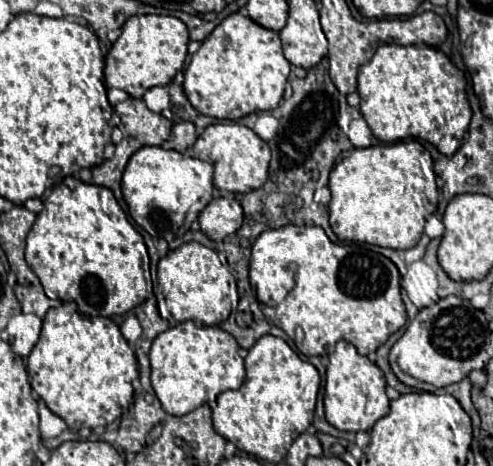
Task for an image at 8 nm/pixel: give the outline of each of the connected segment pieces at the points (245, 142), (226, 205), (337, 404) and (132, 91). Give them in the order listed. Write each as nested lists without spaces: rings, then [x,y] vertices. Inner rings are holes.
[[[222,121],[206,127],[194,143],[194,157],[210,161],[214,165],[214,185],[218,189],[228,189],[230,193],[248,193],[262,187],[268,179],[268,145],[252,129],[236,121]]]
[[[216,197],[200,213],[198,223],[212,241],[222,241],[242,227],[242,219],[242,207],[234,197]]]
[[[338,341],[336,351],[330,355],[324,385],[326,419],[340,431],[370,431],[374,423],[390,411],[390,399],[386,395],[386,379],[376,363],[360,355],[348,341]]]
[[[138,15],[130,17],[118,41],[106,57],[104,81],[106,87],[122,89],[130,97],[140,99],[150,87],[168,85],[182,69],[188,55],[188,27],[178,17],[168,15]]]

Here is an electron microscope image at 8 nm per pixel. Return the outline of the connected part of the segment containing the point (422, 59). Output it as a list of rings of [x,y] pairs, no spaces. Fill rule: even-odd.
[[[380,45],[374,57],[358,71],[358,93],[360,93],[360,113],[370,125],[374,137],[384,143],[394,143],[406,137],[432,143],[440,153],[454,155],[462,143],[462,137],[470,125],[472,109],[466,95],[464,73],[438,49],[430,45]]]

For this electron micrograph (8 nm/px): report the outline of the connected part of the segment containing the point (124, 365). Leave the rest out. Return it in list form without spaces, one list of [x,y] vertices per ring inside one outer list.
[[[62,303],[44,317],[40,339],[28,357],[28,377],[46,407],[62,417],[70,429],[96,429],[128,411],[138,361],[112,319],[82,315],[76,303]]]

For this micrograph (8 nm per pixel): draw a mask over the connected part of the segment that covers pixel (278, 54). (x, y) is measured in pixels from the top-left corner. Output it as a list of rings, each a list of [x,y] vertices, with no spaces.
[[[232,13],[204,39],[202,47],[192,55],[190,65],[184,71],[184,91],[192,107],[202,111],[204,115],[216,119],[240,119],[254,111],[276,109],[284,95],[288,75],[290,75],[290,63],[282,53],[282,43],[278,33],[260,27],[250,17]]]

